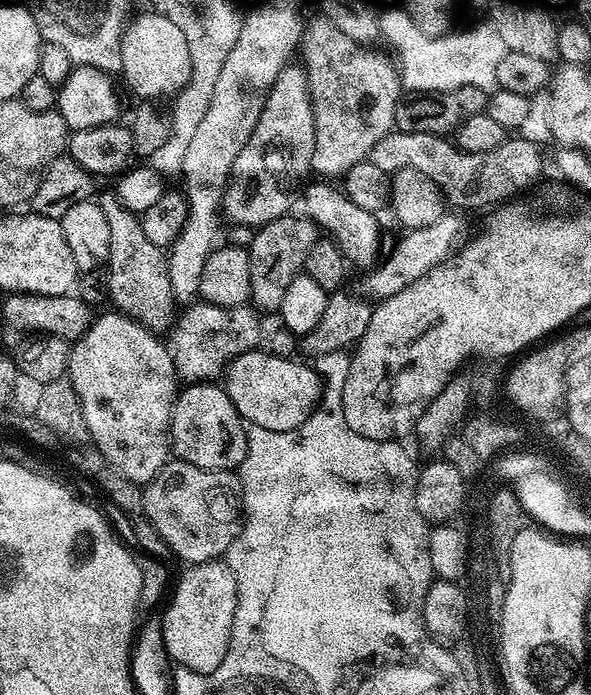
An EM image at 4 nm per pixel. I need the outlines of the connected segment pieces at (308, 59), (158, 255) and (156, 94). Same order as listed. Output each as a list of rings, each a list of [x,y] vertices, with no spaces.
[[[321,22],[307,29],[302,41],[302,59],[308,74],[308,85],[312,95],[314,110],[314,126],[316,141],[314,142],[314,158],[312,172],[320,178],[343,177],[358,162],[369,159],[376,145],[388,132],[393,131],[396,122],[396,108],[402,99],[402,85],[399,71],[388,72],[386,61],[366,54],[361,45],[351,41],[337,26]]]
[[[115,190],[104,192],[101,196],[99,193],[98,203],[110,229],[106,283],[111,307],[130,319],[137,320],[150,332],[167,333],[173,327],[178,302],[170,286],[170,270],[165,249],[154,246],[154,242],[146,238],[139,215],[130,211],[120,201]]]
[[[149,10],[145,16],[140,16],[131,21],[124,30],[122,38],[122,79],[128,83],[128,88],[136,96],[141,96],[141,101],[157,102],[163,96],[175,97],[184,91],[184,88],[192,80],[192,63],[190,62],[190,46],[186,46],[186,37],[182,30],[170,22],[163,14],[155,10]]]

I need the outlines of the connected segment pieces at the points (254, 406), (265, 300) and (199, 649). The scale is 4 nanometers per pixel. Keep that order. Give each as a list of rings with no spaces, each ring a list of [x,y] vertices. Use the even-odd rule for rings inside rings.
[[[257,350],[229,362],[222,376],[222,387],[245,422],[262,430],[285,432],[302,426],[302,422],[310,418],[320,402],[322,378],[311,363],[299,364],[298,361],[296,358],[288,360]]]
[[[289,214],[261,225],[255,232],[248,249],[250,258],[251,303],[262,312],[279,311],[283,295],[293,278],[304,269],[310,248],[319,243],[319,229],[307,217]]]
[[[209,560],[207,564],[194,564],[185,569],[176,584],[176,589],[175,584],[171,589],[172,601],[169,602],[168,609],[162,613],[165,649],[173,665],[209,676],[214,670],[218,670],[218,666],[222,666],[222,658],[226,658],[230,646],[230,630],[234,626],[236,609],[234,574],[228,569],[227,563],[220,560]]]

